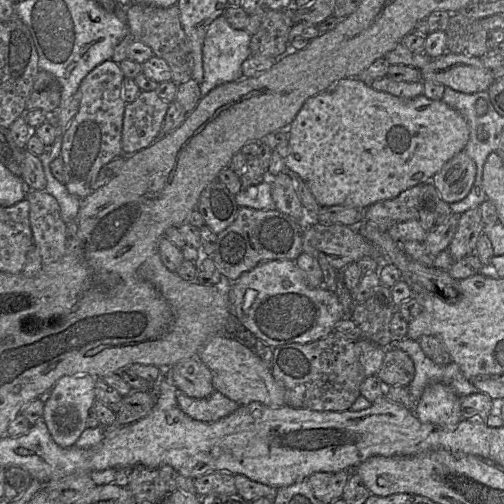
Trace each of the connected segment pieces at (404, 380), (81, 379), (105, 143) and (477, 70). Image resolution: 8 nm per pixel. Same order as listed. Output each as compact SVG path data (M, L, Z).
M391 349L385 353L377 377L388 385L407 387L415 375L411 357L401 349Z
M88 374L68 375L59 378L50 389L50 395L44 402L42 419L51 437L60 447L73 446L87 427L87 417L96 401L95 381L96 378Z
M107 60L97 65L82 79L81 99L77 114L63 133L60 157L64 167L67 191L80 199L90 195L100 169L122 155L121 135L126 103L121 98L124 75L118 63Z
M445 52L421 69L423 81L440 83L466 94L487 91L495 78L479 57Z

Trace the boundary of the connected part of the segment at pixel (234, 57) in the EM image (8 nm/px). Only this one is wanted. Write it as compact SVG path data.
M224 15L215 19L208 27L203 44L203 80L200 84L201 96L207 95L219 85L243 78L242 63L251 56L251 36L246 30L231 27Z

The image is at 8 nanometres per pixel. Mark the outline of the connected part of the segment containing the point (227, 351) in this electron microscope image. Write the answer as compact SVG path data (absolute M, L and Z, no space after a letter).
M224 333L209 338L197 357L210 369L216 391L239 405L260 402L268 407L281 407L285 403L285 390L275 380L271 368L251 349L234 337Z

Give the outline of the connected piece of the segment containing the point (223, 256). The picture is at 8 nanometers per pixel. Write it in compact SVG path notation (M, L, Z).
M239 207L235 220L217 234L216 248L211 255L220 274L229 282L235 281L243 273L255 268L259 263L270 260L296 260L302 253L304 223L294 220L288 215L275 210L255 210Z

